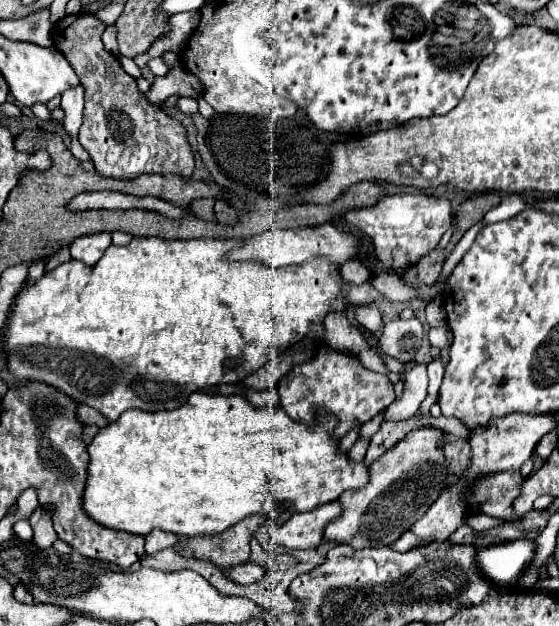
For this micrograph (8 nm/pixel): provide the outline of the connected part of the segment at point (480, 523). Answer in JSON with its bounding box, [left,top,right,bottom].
[467,514,503,532]

